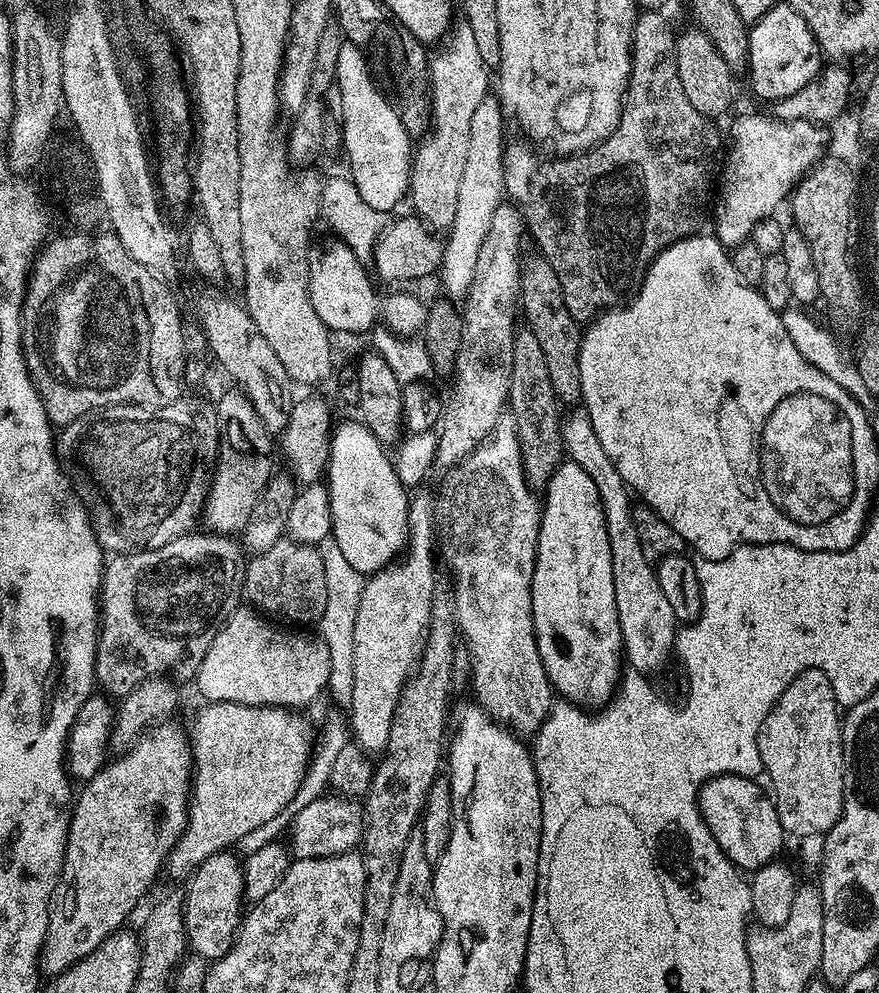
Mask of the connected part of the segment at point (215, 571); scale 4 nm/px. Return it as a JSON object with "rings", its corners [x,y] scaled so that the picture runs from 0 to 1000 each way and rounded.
{"rings":[[[225,534],[213,535],[209,539],[200,541],[193,546],[189,546],[189,550],[146,554],[140,558],[132,558],[129,564],[126,561],[126,563],[122,565],[118,573],[114,607],[111,609],[111,644],[109,646],[109,659],[107,662],[107,685],[113,692],[115,689],[115,691],[119,693],[115,694],[117,694],[124,702],[140,703],[144,701],[146,698],[152,696],[163,685],[172,685],[174,683],[192,681],[199,683],[201,686],[204,686],[203,684],[217,686],[220,682],[222,682],[223,676],[230,671],[230,663],[234,663],[234,655],[239,655],[239,647],[243,647],[246,637],[250,635],[250,630],[257,623],[255,611],[258,610],[259,603],[264,600],[264,595],[271,592],[271,577],[275,572],[275,564],[273,566],[275,552],[263,539],[247,538],[240,534],[226,535],[228,536],[225,536]]]}

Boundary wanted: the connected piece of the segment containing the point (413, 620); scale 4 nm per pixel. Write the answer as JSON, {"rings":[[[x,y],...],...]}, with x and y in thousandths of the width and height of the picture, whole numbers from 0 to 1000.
{"rings":[[[478,495],[468,501],[464,505],[464,545],[457,556],[457,563],[454,566],[447,566],[439,572],[432,573],[430,576],[422,577],[414,585],[414,593],[412,594],[412,602],[407,606],[407,622],[403,622],[403,697],[400,699],[400,707],[398,710],[398,737],[403,742],[404,748],[408,750],[415,758],[427,759],[436,758],[441,751],[441,744],[444,743],[444,731],[448,727],[448,719],[451,712],[455,706],[455,700],[460,694],[460,690],[464,687],[464,682],[470,680],[471,674],[477,666],[478,659],[482,655],[482,647],[487,639],[487,627],[491,624],[491,609],[494,601],[491,601],[491,594],[494,592],[495,568],[491,566],[491,556],[494,560],[494,504],[489,498]]]}

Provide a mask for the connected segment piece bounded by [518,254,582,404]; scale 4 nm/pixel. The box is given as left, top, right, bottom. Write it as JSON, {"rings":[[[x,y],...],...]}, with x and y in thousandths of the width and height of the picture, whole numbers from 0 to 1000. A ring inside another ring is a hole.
{"rings":[[[613,256],[597,257],[592,267],[592,297],[589,310],[596,313],[595,325],[612,340],[612,348],[617,348],[617,361],[621,361],[621,373],[626,377],[628,392],[638,404],[646,407],[660,403],[660,378],[658,377],[658,356],[660,355],[661,327],[644,312],[644,304],[635,288],[635,276],[626,268],[626,264]]]}

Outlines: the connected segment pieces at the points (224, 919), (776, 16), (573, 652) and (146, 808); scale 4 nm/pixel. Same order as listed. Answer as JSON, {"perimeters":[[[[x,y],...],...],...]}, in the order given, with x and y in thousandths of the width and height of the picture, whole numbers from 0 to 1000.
{"perimeters":[[[[256,856],[246,858],[234,868],[230,868],[217,879],[213,887],[214,899],[208,899],[207,909],[209,911],[209,939],[214,942],[214,955],[224,963],[231,963],[238,969],[245,969],[255,963],[262,957],[270,939],[273,937],[273,927],[275,925],[275,914],[273,910],[278,906],[278,876],[274,863],[263,862],[263,857]]],[[[884,2],[851,29],[851,67],[849,78],[856,93],[882,103],[908,95],[912,87],[927,81],[935,72],[935,53],[917,18],[894,2]]],[[[647,462],[631,471],[617,495],[614,537],[605,578],[605,629],[623,687],[636,700],[637,697],[642,700],[638,702],[643,706],[661,711],[686,711],[696,704],[708,681],[708,646],[699,606],[697,574],[694,546],[687,529],[687,511],[683,509],[676,481],[671,481],[662,469]]],[[[182,727],[168,734],[159,746],[147,757],[138,757],[131,763],[124,764],[107,783],[102,783],[90,795],[84,806],[84,813],[80,818],[77,826],[77,847],[73,857],[73,874],[68,877],[68,887],[64,889],[64,895],[59,897],[59,911],[55,917],[55,936],[50,946],[50,958],[46,965],[46,974],[51,984],[65,983],[74,979],[80,973],[84,973],[98,961],[106,959],[109,954],[121,946],[126,939],[138,938],[142,934],[141,925],[155,914],[155,909],[168,898],[168,893],[177,886],[177,881],[188,873],[191,861],[196,859],[196,853],[203,848],[203,844],[209,839],[209,833],[214,830],[214,811],[216,809],[216,787],[218,783],[218,750],[213,736],[209,737],[200,729]]]]}

